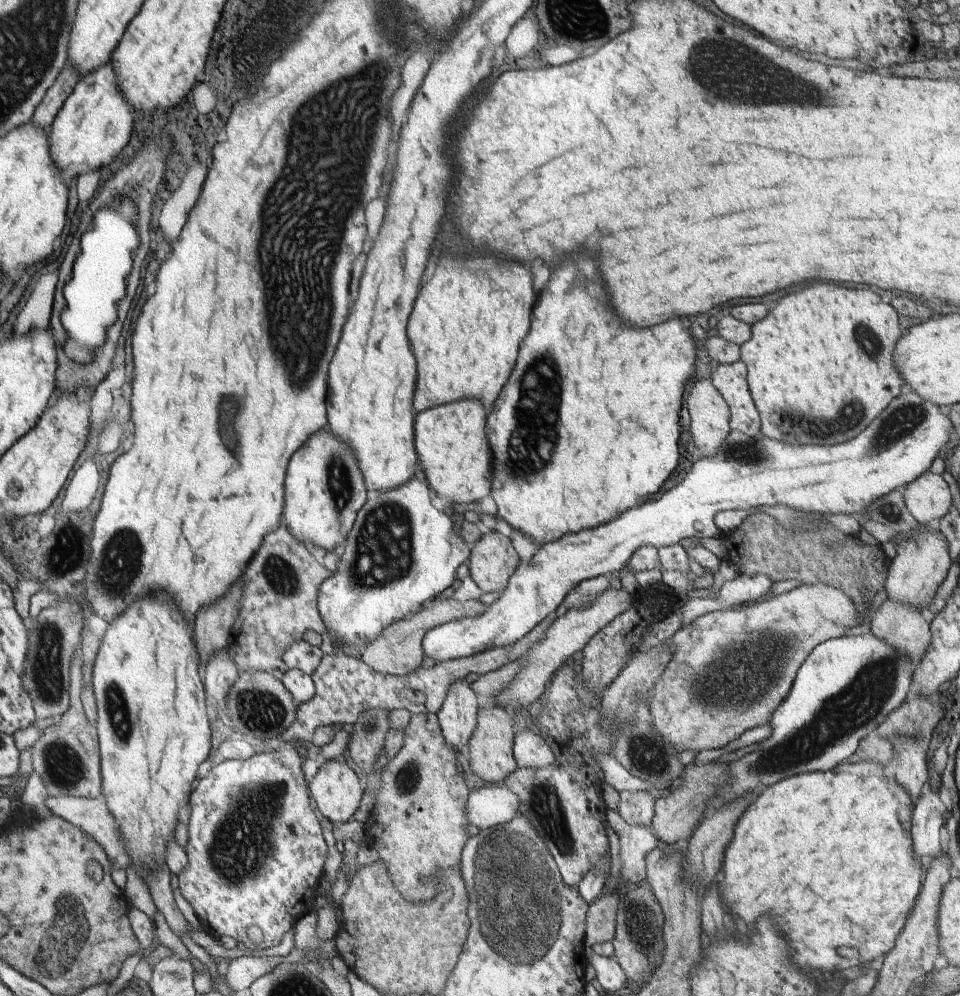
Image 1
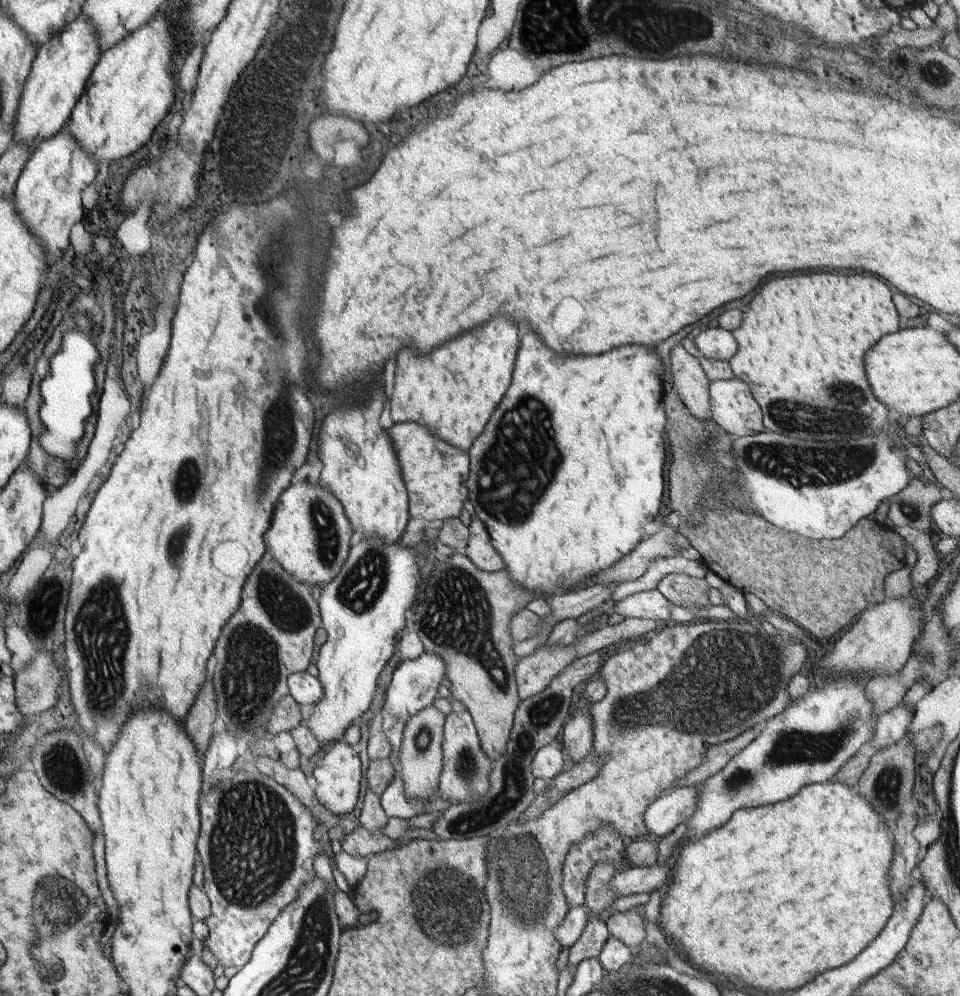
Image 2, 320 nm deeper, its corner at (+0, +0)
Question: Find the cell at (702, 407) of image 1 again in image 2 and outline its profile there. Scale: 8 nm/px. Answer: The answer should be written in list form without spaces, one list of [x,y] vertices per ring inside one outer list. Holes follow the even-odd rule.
[[[682,344],[674,346],[670,351],[672,386],[688,407],[698,418],[708,418],[712,414],[709,406],[709,386],[707,374],[704,372],[699,358],[691,355]]]

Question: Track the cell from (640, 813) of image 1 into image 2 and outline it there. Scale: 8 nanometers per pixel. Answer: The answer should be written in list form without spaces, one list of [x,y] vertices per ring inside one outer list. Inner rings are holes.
[[[762,726],[752,727],[732,740],[724,741],[715,747],[708,748],[705,760],[701,762],[701,765],[689,772],[678,782],[678,785],[704,783],[708,777],[712,777],[717,772],[720,772],[730,762],[732,757],[743,751],[760,734],[761,730]]]

